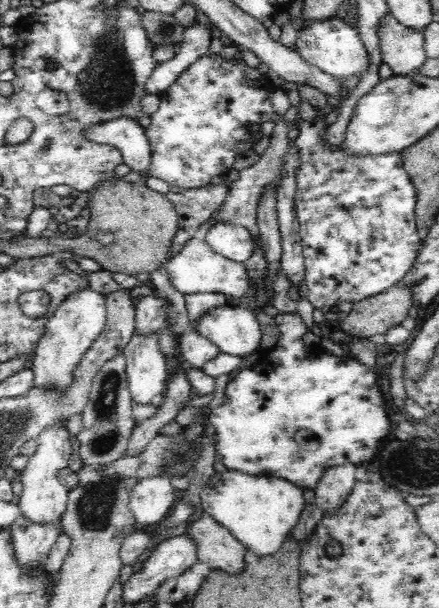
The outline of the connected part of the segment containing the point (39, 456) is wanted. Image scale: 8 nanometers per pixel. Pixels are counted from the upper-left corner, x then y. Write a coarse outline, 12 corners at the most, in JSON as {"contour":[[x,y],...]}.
{"contour":[[65,422],[45,428],[21,471],[18,507],[29,522],[59,524],[71,458]]}

